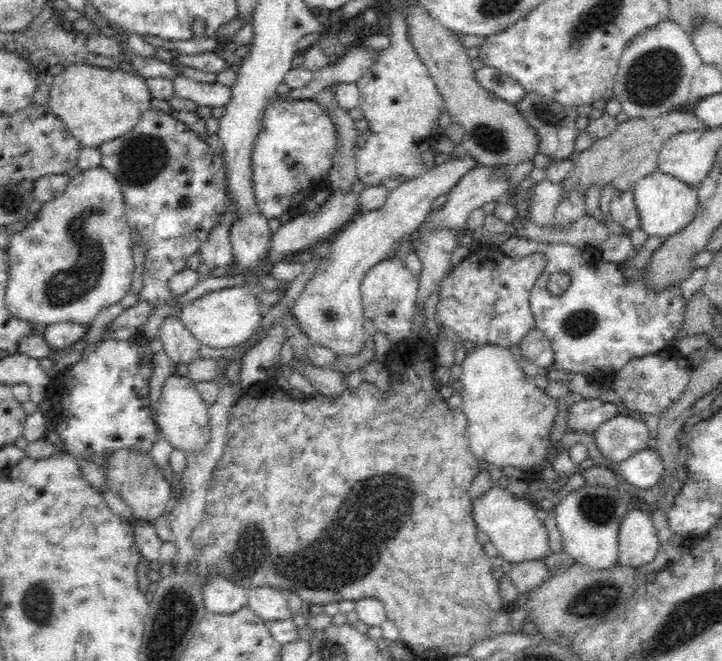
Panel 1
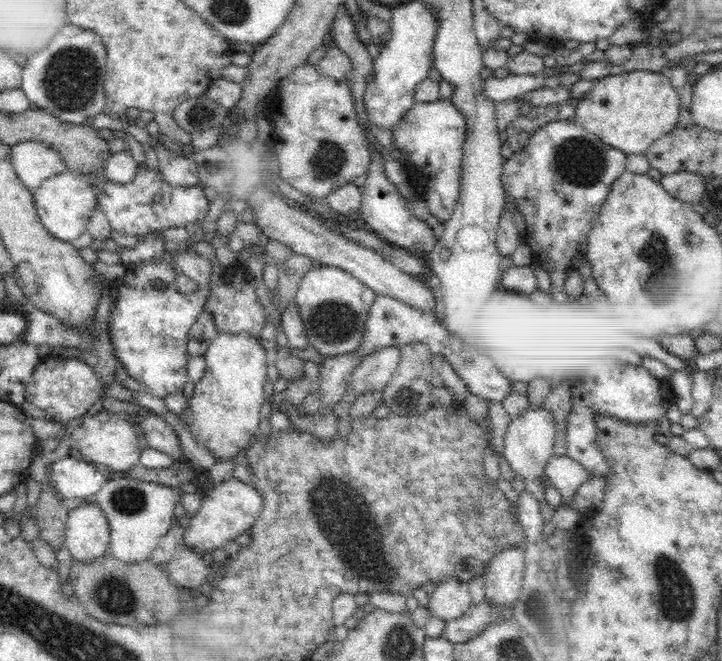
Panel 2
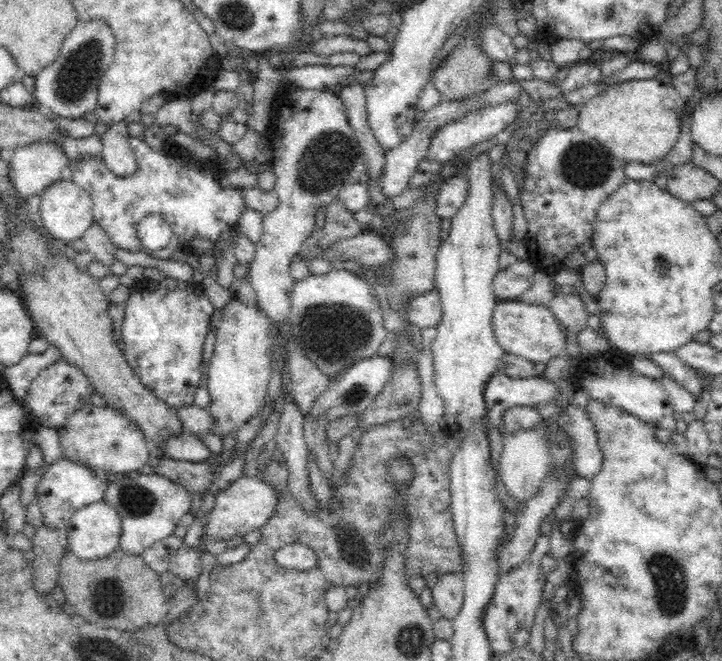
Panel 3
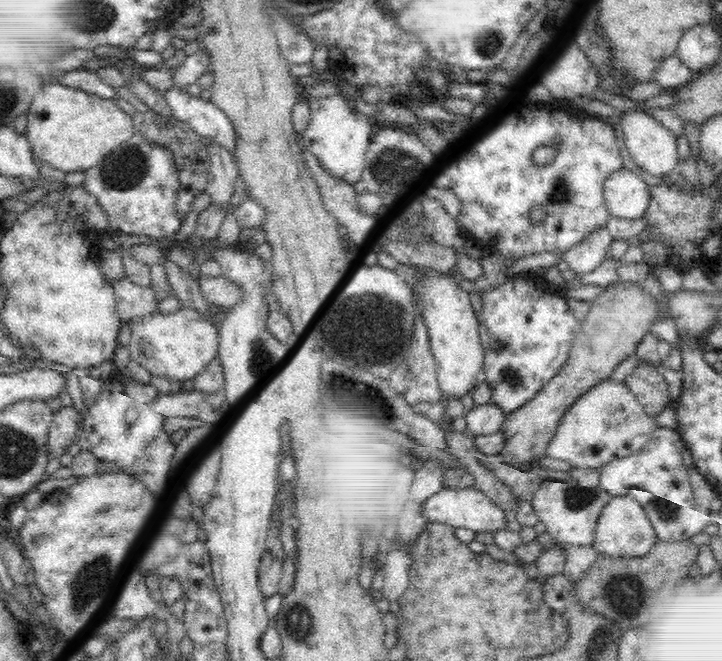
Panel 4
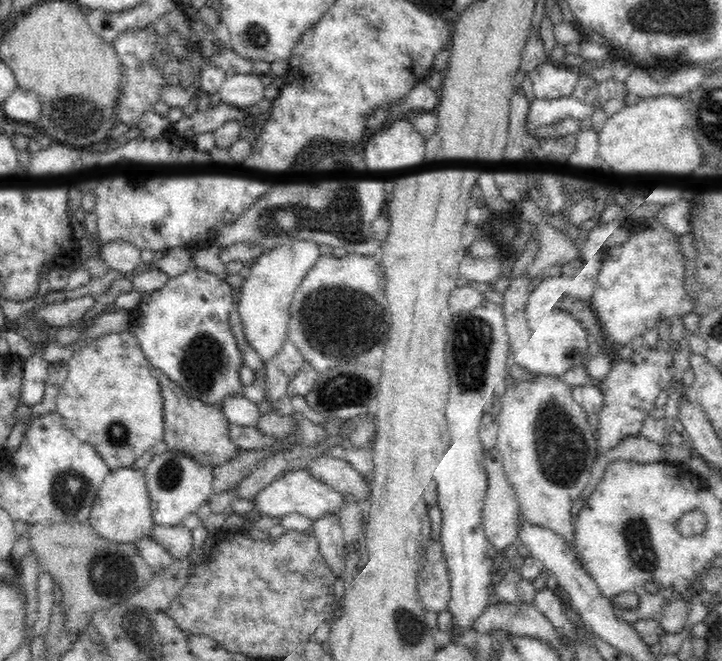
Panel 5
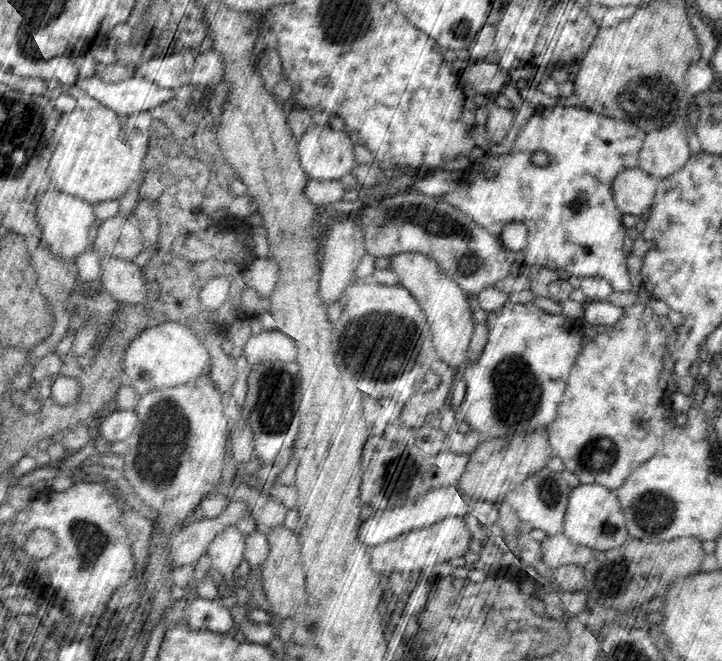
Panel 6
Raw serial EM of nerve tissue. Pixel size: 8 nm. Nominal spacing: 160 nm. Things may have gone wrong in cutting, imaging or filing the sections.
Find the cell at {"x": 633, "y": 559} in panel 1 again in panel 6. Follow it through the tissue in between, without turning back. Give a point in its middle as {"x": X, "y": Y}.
{"x": 593, "y": 518}

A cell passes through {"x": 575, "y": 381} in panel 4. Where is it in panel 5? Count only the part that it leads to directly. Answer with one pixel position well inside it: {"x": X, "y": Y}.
{"x": 202, "y": 433}

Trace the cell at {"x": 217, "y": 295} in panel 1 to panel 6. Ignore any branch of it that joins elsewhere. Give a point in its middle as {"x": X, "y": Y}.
{"x": 168, "y": 356}

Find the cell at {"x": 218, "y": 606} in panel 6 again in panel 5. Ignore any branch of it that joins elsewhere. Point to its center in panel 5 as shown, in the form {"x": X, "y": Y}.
{"x": 520, "y": 619}

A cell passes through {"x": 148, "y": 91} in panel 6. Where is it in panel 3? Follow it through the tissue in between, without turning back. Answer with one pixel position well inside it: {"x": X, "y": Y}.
{"x": 484, "y": 123}

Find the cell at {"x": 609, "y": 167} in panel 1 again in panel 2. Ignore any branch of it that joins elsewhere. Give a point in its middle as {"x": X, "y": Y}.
{"x": 82, "y": 150}

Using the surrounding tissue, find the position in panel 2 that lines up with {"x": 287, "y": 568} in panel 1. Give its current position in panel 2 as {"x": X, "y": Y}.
{"x": 434, "y": 568}

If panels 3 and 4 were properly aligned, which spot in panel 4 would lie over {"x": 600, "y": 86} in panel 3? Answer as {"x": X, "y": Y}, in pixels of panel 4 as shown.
{"x": 114, "y": 88}

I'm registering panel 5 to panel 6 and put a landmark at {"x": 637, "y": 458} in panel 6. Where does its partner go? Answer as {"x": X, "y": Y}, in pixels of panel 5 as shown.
{"x": 84, "y": 440}

